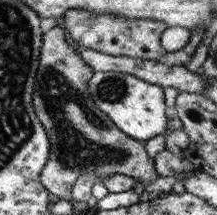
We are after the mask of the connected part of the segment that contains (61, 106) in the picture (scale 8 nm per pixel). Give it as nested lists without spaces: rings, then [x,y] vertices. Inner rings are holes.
[[[60,23],[42,34],[31,95],[33,114],[48,136],[48,157],[39,171],[39,182],[47,192],[59,199],[69,196],[75,180],[79,180],[83,174],[95,174],[93,184],[115,174],[129,176],[142,186],[153,183],[158,178],[154,159],[145,153],[143,142],[123,134],[91,103],[86,86],[93,72],[64,39],[64,34]]]

